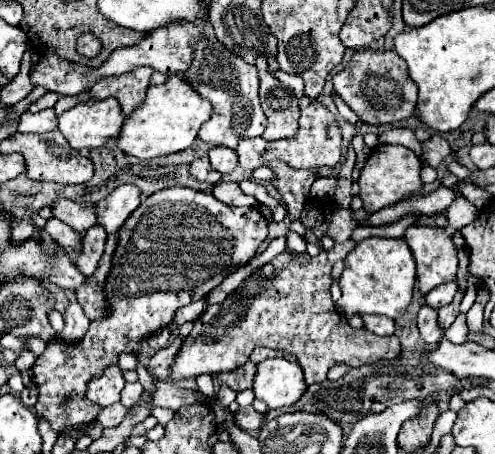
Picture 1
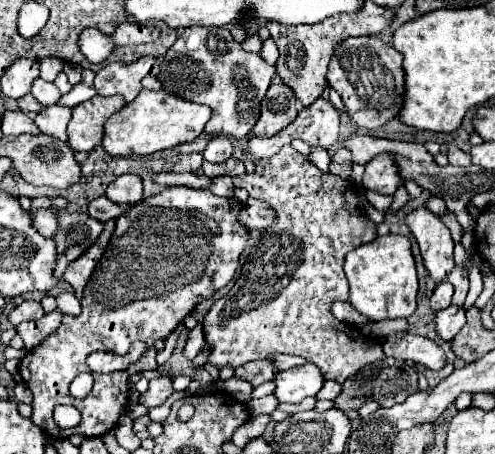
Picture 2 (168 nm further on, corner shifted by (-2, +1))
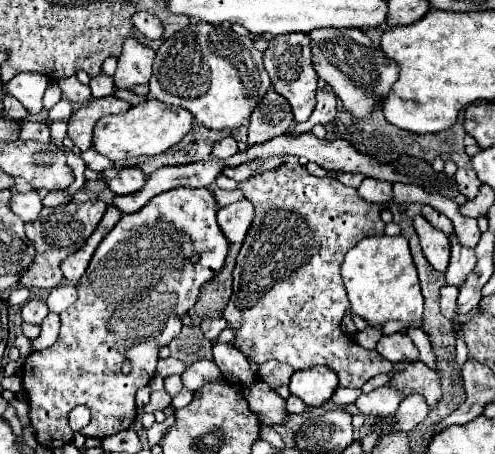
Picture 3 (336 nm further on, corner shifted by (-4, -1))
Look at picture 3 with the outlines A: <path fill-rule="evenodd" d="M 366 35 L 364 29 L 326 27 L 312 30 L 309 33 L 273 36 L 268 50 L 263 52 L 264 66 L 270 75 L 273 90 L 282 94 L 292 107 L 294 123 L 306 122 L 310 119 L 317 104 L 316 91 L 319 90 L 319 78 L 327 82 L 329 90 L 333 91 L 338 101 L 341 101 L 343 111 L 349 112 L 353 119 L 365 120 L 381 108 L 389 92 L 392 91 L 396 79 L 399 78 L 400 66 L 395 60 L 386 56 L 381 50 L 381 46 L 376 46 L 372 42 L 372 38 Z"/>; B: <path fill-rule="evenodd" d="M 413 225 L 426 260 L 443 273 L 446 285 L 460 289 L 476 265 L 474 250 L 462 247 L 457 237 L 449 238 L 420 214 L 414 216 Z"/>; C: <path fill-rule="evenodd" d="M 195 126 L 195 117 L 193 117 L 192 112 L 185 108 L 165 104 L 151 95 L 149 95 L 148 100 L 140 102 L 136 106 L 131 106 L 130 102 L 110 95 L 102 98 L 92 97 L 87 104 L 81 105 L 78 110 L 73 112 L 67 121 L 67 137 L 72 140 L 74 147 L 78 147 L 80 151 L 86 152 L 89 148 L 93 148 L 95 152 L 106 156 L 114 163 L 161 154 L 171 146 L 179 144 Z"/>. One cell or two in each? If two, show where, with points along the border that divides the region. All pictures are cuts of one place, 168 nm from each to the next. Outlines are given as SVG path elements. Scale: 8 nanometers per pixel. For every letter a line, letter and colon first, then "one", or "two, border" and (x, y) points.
A: two, border (309, 33), (311, 63), (319, 77)
B: two, border (450, 238), (449, 262), (444, 273)
C: two, border (131, 106), (126, 111), (104, 115), (95, 124), (92, 134), (93, 147)

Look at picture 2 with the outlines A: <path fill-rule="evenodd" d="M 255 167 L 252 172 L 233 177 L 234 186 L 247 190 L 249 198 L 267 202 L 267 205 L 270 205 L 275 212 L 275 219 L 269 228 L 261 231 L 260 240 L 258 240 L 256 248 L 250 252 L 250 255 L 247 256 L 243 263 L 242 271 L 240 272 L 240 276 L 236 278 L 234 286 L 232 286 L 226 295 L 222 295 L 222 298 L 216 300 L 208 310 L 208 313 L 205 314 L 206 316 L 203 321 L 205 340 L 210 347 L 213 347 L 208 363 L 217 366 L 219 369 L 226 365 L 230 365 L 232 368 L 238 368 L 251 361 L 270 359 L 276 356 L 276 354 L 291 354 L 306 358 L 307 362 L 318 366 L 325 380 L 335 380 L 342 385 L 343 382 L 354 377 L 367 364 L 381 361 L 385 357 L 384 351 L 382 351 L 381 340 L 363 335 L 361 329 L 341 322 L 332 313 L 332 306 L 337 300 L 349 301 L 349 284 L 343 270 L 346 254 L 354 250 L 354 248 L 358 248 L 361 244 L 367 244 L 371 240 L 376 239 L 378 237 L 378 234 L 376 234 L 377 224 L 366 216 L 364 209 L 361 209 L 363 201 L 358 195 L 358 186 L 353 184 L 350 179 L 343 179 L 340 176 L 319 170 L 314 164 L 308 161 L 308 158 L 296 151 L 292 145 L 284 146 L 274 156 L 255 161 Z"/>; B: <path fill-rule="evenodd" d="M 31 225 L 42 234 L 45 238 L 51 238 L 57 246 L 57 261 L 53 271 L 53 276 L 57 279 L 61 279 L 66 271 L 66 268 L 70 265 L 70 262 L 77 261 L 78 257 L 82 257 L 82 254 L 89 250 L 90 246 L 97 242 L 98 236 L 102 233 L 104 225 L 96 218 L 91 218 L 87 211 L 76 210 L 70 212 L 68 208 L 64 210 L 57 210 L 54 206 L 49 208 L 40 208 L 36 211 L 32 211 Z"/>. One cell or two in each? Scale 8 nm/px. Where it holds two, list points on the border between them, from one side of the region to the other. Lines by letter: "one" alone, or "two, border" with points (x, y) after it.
A: one
B: two, border (50, 208), (57, 220), (57, 230), (52, 238)

